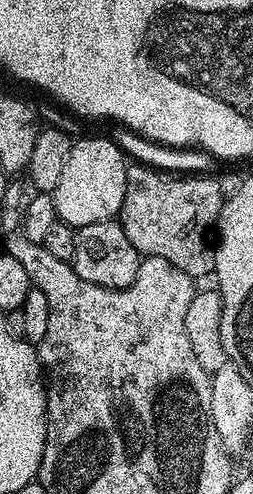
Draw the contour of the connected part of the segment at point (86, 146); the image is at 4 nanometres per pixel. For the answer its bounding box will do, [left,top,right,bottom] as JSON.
[51,137,128,228]

